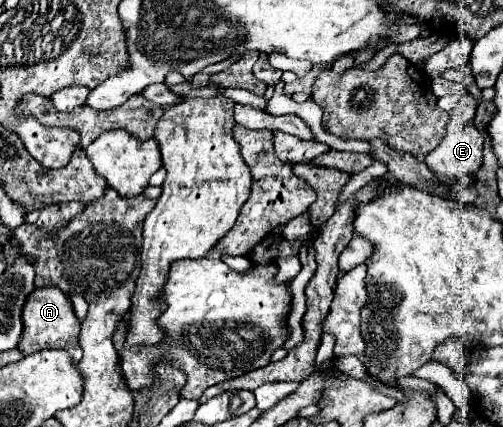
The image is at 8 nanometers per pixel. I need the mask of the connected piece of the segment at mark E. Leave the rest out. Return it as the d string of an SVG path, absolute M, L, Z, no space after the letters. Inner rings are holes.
M465 95L459 99L459 103L453 107L451 111L451 121L447 125L447 133L441 141L441 145L437 145L427 157L425 163L427 167L439 175L439 177L457 177L461 173L477 173L479 167L483 165L483 135L477 131L473 119L475 119L475 109L477 109L477 99L473 99L471 95Z

